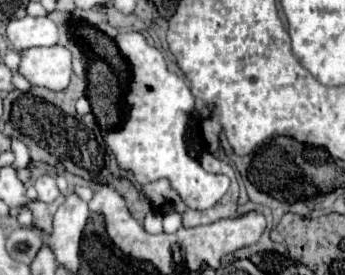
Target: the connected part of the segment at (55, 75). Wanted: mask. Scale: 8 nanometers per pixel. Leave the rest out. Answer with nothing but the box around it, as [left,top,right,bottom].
[19,47,71,91]

